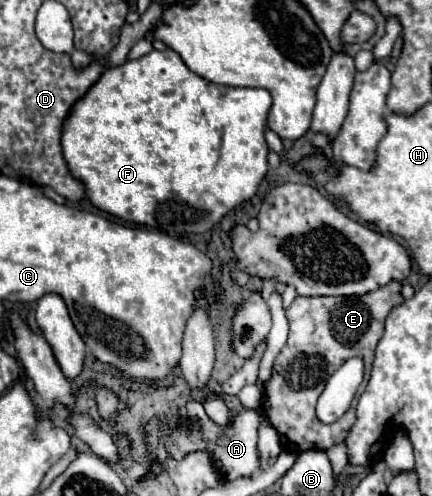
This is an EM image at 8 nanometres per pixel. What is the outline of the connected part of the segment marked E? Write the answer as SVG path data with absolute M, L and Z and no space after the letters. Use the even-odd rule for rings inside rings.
M391 281L361 297L295 297L287 309L289 339L275 357L273 375L265 383L263 395L263 413L281 439L293 443L299 451L327 451L345 439L355 423L355 405L339 421L325 425L315 415L317 397L327 379L347 359L361 357L365 369L371 369L375 347L383 335L383 323L399 303L403 303L399 281Z

